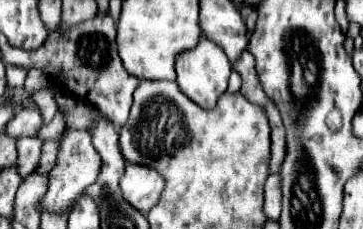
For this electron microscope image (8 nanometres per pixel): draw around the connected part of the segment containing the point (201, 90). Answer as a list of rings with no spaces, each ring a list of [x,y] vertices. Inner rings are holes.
[[[201,39],[193,51],[185,51],[177,57],[177,83],[181,91],[187,97],[193,97],[193,101],[203,109],[213,109],[217,105],[219,95],[227,91],[229,71],[231,71],[231,63],[227,55],[221,51],[221,47],[217,47],[207,39]]]

